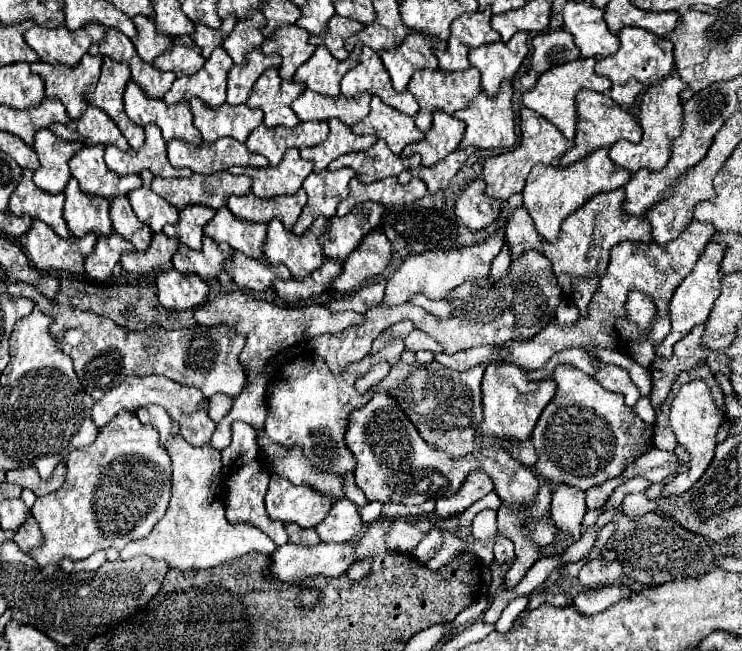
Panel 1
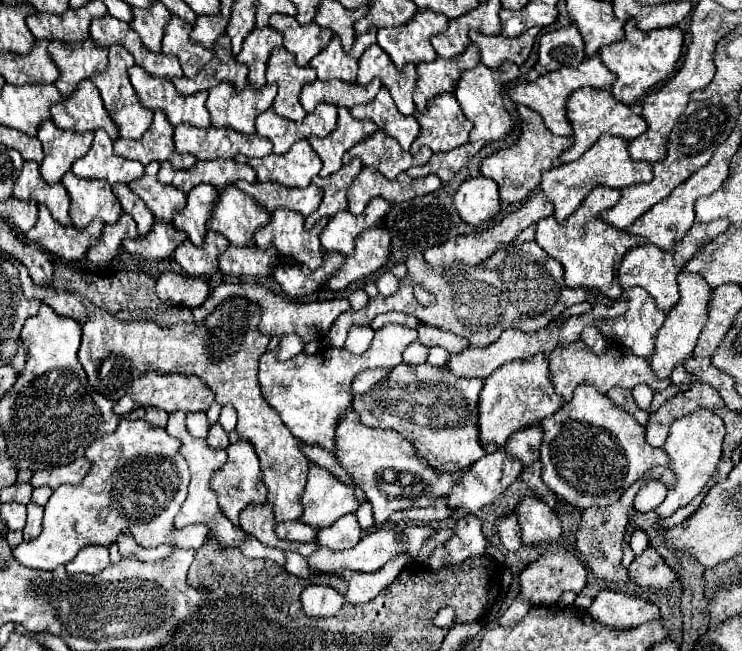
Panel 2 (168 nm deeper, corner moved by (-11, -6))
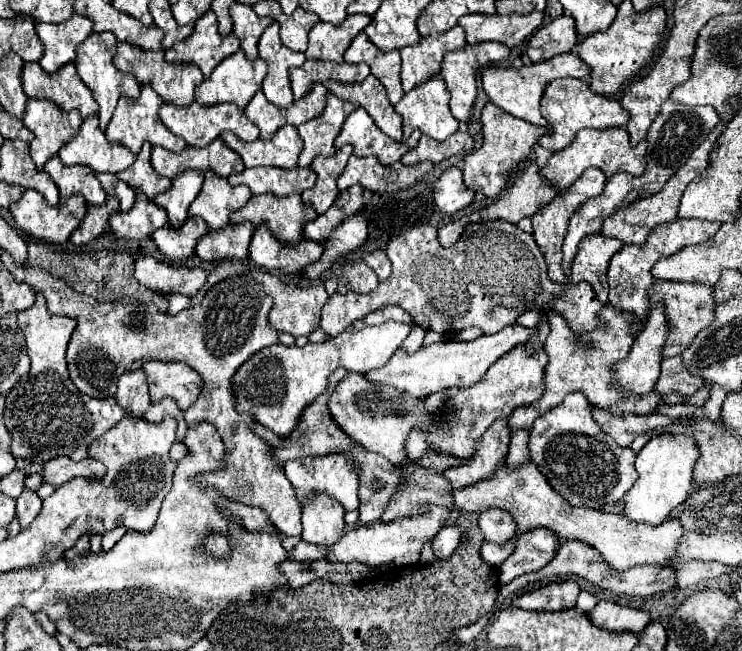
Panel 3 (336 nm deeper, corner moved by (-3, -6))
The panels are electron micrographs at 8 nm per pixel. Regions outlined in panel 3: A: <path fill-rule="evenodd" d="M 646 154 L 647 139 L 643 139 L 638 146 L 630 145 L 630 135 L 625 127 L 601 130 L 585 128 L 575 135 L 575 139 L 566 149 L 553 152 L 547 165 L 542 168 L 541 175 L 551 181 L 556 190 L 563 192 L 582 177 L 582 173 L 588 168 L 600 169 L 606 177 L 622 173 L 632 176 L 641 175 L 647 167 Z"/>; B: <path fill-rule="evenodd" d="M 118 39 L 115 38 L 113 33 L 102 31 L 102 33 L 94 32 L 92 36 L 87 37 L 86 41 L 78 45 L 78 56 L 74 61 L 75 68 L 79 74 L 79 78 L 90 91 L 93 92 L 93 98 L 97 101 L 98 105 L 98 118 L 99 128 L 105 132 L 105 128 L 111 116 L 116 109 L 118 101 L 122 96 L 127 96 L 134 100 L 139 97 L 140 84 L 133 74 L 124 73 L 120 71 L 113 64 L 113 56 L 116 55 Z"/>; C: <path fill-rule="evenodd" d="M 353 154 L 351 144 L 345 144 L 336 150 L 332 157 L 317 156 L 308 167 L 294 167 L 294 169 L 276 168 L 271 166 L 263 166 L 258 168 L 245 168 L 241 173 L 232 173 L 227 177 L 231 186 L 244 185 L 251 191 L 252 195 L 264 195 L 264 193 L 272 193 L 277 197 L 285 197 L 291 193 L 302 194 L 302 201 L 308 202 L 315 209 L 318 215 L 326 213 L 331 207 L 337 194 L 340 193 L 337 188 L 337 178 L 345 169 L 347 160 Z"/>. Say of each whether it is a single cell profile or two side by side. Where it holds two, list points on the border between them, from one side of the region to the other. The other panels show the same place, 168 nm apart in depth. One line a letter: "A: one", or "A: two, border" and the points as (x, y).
A: one
B: one
C: two, border (310, 166), (315, 173), (315, 181), (302, 194)

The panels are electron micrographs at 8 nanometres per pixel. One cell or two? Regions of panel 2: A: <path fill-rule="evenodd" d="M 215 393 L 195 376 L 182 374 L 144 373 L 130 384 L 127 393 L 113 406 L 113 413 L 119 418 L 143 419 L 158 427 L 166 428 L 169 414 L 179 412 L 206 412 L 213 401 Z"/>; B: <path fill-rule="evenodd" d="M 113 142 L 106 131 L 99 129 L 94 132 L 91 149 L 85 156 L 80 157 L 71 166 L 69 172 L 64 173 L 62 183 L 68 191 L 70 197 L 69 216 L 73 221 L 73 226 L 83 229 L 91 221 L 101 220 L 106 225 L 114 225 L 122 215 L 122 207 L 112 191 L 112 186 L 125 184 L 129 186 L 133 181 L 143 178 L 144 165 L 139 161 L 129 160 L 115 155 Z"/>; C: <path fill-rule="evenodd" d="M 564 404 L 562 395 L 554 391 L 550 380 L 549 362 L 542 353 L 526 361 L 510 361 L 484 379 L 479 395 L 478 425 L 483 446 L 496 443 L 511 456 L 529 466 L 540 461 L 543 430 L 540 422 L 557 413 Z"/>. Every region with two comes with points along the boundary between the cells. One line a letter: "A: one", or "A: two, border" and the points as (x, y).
A: two, border (168, 414), (155, 406), (143, 406), (131, 410), (125, 416)
B: two, border (69, 170), (80, 177), (104, 179), (111, 186)
C: two, border (539, 423), (535, 422), (517, 430), (506, 441), (504, 446)

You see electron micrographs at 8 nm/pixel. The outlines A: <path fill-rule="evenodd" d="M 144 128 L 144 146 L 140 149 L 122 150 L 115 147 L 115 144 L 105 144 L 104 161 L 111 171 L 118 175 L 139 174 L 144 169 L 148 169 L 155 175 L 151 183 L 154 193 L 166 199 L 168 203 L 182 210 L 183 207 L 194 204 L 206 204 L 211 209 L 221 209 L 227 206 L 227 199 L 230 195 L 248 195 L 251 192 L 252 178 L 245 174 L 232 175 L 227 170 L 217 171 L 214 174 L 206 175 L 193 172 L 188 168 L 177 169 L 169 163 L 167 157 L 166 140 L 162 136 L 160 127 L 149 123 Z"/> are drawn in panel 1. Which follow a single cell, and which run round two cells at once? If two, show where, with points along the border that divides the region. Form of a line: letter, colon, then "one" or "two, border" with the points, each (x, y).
A: two, border (192, 171), (187, 176), (180, 177), (155, 176)

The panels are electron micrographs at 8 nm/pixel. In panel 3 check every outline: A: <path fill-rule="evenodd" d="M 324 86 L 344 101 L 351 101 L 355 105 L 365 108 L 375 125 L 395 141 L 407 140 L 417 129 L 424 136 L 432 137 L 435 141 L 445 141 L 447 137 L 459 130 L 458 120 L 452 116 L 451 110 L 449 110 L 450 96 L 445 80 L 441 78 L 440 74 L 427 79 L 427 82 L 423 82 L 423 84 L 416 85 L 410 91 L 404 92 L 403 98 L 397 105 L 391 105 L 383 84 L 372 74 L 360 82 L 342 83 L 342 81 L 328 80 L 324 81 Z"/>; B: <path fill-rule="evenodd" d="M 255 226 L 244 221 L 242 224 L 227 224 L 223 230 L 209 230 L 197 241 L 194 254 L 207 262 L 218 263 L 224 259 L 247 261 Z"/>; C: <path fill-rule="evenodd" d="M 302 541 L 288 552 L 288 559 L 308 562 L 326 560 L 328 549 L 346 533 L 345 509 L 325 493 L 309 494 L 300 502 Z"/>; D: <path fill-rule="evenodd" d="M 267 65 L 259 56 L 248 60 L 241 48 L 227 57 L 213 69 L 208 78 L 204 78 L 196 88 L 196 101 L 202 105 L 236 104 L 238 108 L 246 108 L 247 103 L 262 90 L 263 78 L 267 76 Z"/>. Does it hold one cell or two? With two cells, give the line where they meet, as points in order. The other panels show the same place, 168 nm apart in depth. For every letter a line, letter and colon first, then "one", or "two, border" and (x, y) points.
A: two, border (394, 105), (394, 110), (401, 117), (402, 139)
B: one
C: two, border (302, 540), (316, 544), (329, 547)
D: one

